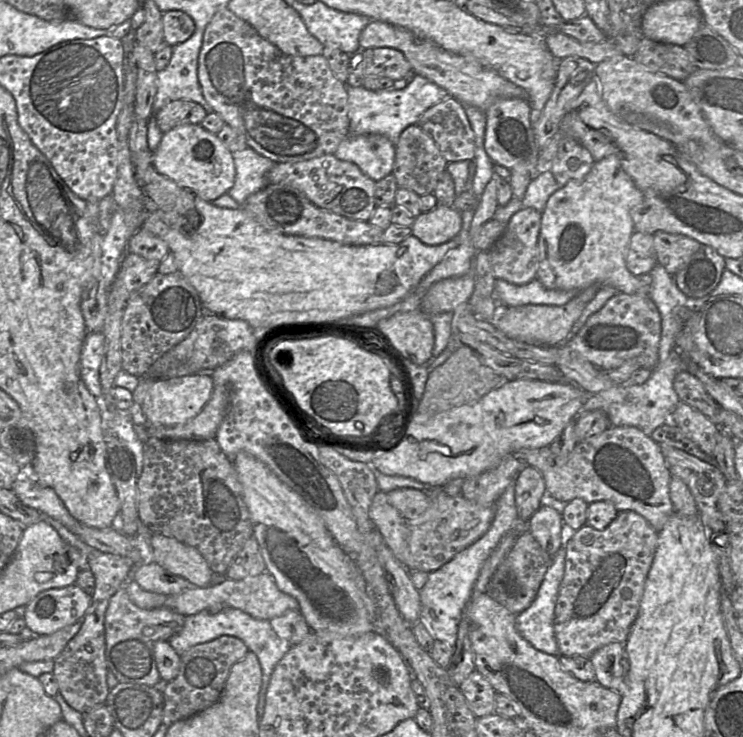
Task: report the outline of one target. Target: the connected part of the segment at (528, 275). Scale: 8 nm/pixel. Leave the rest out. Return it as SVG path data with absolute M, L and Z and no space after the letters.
M522 208L511 217L502 236L488 250L496 279L515 285L525 285L537 278L541 216L542 213L534 208Z

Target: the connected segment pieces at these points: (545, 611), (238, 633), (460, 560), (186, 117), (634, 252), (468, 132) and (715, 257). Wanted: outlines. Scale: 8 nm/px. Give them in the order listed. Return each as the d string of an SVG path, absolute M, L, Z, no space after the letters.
M563 544L551 560L535 600L527 609L516 614L516 628L522 637L536 649L557 656L559 656L559 651L554 628L555 607L564 575L566 552L565 545Z
M225 608L219 612L201 611L194 615L185 616L185 621L179 633L174 635L169 643L175 652L181 657L191 647L209 642L220 636L234 636L244 642L249 651L252 651L258 658L262 668L262 685L259 693L257 705L258 720L263 717L266 703L266 693L268 690L271 675L277 663L288 652L291 644L280 638L273 630L269 620L262 620L235 608Z
M515 479L494 505L494 519L487 532L472 545L457 553L440 568L429 572L427 582L419 590L421 602L420 621L428 627L435 640L440 640L451 647L456 646L459 623L472 596L472 589L482 565L498 545L501 538L510 530L516 529L520 524L521 520L515 503Z
M180 99L169 102L153 116L161 132L166 133L177 126L200 124L206 115L200 104Z
M635 230L628 246L626 263L630 272L636 276L650 273L658 263L654 246L654 234Z
M448 97L435 104L416 124L432 137L447 163L474 159L475 136L458 100Z
M702 244L690 261L675 275L678 288L690 298L702 298L719 284L726 258Z

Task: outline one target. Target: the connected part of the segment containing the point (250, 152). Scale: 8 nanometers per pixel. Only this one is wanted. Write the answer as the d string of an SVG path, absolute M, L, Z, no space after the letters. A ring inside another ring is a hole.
M249 146L232 153L236 169L234 185L227 192L239 205L258 190L266 187L266 174L275 165L272 160L260 155Z

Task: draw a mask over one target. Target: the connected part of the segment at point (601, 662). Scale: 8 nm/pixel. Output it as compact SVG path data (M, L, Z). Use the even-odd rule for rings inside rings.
M607 644L596 650L589 660L594 667L595 680L606 688L619 690L630 666L624 644Z

